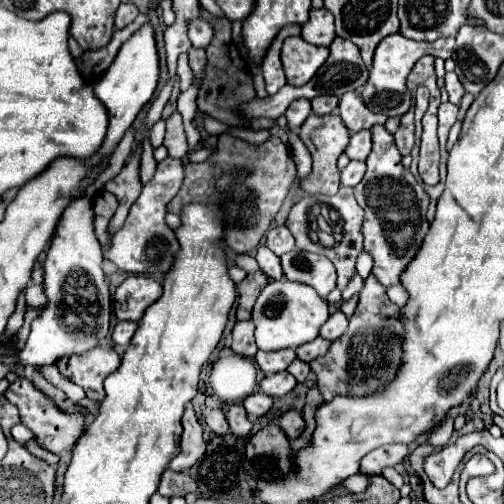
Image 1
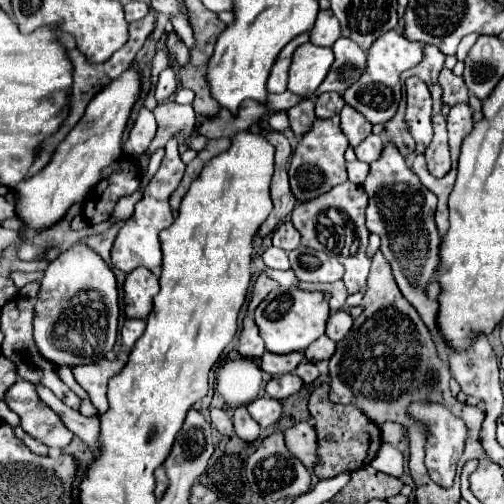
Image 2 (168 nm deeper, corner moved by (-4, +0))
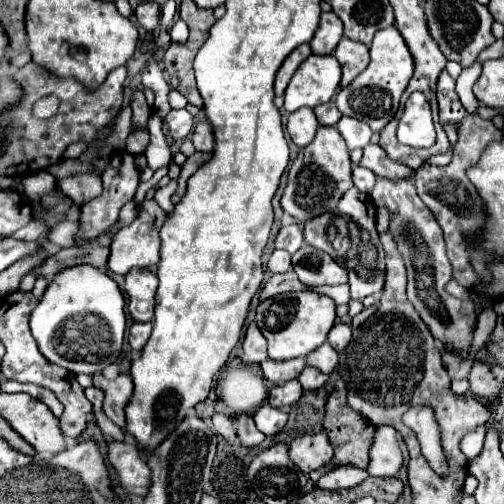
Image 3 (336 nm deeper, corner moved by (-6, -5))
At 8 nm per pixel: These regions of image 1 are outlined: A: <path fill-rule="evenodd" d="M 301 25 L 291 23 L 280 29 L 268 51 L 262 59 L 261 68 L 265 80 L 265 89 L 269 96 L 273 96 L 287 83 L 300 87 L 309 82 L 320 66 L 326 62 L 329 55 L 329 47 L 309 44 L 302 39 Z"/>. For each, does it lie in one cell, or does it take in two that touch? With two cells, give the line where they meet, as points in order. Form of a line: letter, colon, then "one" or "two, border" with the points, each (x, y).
A: two, border (299, 35), (286, 37), (280, 48), (280, 60), (287, 82)

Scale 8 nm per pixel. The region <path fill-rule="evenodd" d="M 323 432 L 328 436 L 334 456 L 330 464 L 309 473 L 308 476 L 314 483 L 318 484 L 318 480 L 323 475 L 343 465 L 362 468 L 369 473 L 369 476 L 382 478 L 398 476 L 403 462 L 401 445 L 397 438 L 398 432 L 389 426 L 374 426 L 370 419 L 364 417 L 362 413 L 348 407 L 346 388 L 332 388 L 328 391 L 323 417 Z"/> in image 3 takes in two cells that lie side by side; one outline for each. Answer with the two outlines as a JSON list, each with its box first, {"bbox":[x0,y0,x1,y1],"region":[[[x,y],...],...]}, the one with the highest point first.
[{"bbox":[309,388,376,484],"region":[[[332,388],[328,391],[327,401],[325,404],[325,414],[323,417],[323,432],[327,434],[331,447],[333,447],[334,456],[330,464],[317,469],[315,472],[309,473],[309,477],[314,483],[318,484],[318,480],[323,475],[330,473],[336,467],[343,465],[359,467],[364,470],[370,463],[370,448],[375,437],[376,426],[355,409],[351,409],[347,405],[347,391],[344,389]]]},{"bbox":[366,426,402,477],"region":[[[376,426],[375,437],[370,448],[370,463],[366,468],[369,476],[394,477],[402,467],[401,445],[397,431],[389,426]]]}]

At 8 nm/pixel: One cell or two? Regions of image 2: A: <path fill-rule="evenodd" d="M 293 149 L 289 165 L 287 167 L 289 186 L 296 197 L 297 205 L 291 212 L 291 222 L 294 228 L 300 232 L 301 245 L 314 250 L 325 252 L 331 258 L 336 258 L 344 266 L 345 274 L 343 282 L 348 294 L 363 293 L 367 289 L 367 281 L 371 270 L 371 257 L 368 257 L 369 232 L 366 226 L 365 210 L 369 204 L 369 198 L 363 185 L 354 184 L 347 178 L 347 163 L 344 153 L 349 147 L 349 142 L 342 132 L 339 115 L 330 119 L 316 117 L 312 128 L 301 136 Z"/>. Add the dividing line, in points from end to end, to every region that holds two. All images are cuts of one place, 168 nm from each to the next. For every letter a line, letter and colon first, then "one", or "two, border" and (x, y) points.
A: two, border (347, 181), (338, 183), (332, 189), (320, 193), (307, 201), (297, 203)

